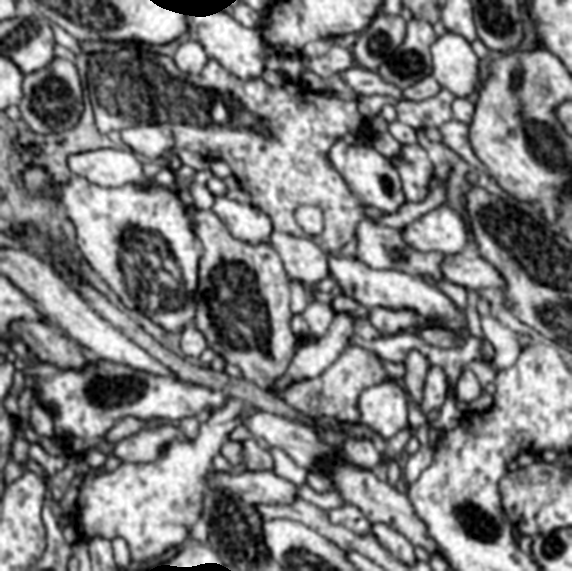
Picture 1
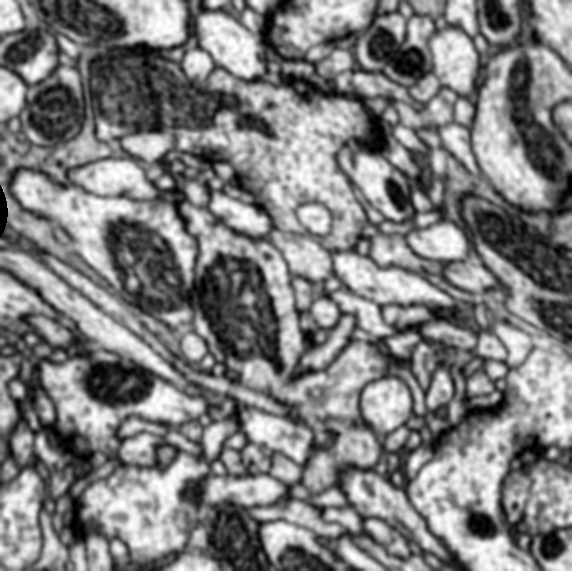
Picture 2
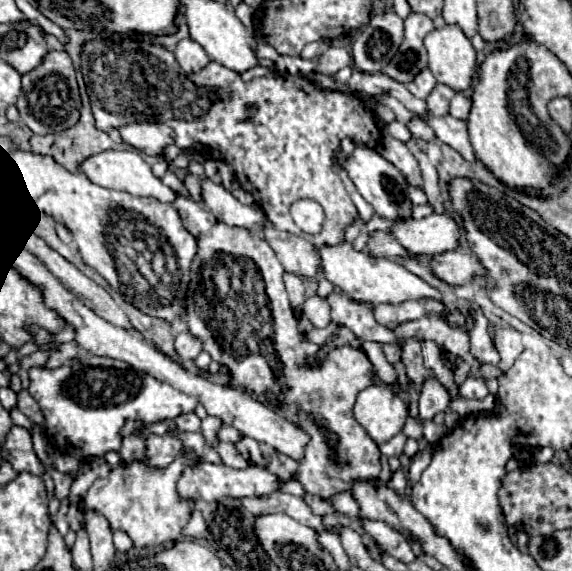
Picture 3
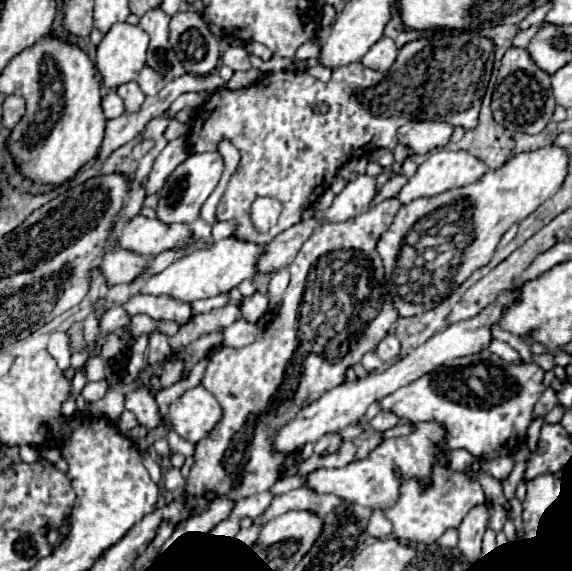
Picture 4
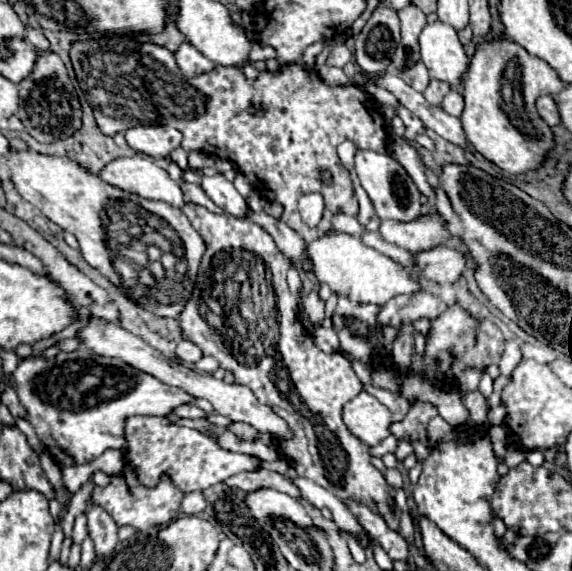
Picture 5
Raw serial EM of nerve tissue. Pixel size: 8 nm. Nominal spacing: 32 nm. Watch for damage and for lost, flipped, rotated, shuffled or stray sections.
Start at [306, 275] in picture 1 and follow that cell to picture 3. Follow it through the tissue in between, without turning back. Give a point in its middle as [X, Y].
[297, 257]

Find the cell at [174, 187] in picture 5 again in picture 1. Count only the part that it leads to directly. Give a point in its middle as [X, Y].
[107, 168]

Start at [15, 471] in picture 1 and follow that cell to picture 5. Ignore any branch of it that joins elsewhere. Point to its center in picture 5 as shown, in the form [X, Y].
[2, 490]

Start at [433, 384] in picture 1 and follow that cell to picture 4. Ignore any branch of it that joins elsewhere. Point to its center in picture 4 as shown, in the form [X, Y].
[140, 401]

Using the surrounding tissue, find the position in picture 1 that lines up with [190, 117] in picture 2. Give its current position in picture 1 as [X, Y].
[186, 112]

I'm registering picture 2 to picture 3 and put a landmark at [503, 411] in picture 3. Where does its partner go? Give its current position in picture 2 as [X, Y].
[511, 408]

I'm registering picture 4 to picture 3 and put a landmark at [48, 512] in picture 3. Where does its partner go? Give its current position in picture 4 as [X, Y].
[523, 512]

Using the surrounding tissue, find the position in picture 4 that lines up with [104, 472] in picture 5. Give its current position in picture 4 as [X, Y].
[468, 470]

